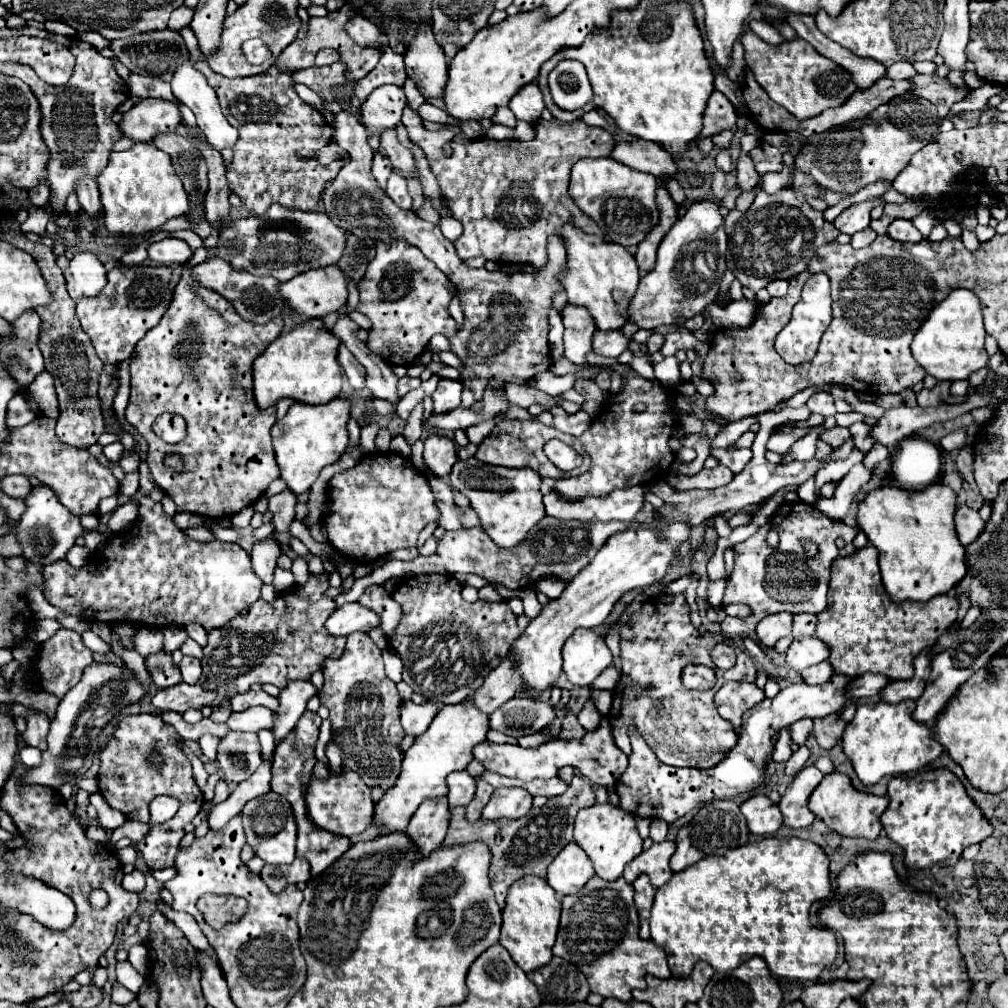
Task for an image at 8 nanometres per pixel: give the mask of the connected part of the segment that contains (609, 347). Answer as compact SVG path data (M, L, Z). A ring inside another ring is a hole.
M614 331L614 333L594 333L592 339L592 347L594 353L602 355L602 357L618 357L620 353L624 353L628 349L632 339L624 337L622 331Z

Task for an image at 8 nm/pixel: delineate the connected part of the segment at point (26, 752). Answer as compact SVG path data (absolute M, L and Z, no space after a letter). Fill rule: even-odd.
M24 745L20 749L20 761L28 767L36 767L38 761L40 761L40 751L36 747L30 747L30 745Z

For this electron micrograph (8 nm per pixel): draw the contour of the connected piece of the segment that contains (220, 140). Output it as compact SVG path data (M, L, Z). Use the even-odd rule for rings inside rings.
M188 55L188 59L176 69L174 77L172 77L172 91L176 95L176 99L180 103L184 103L186 107L192 109L192 113L196 115L198 119L198 127L204 131L206 139L218 147L218 149L224 149L224 147L234 147L236 139L238 139L238 131L226 121L226 117L222 115L220 111L220 103L218 103L218 97L214 93L214 89L208 85L208 79L194 67L194 61L192 57Z

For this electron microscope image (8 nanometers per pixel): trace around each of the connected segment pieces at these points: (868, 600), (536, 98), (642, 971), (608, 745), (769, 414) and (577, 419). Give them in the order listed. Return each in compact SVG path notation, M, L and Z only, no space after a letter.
M866 545L834 561L830 605L816 615L816 637L828 645L828 661L840 675L860 677L864 673L882 673L892 681L910 679L918 653L934 645L954 625L958 601L954 595L936 595L926 603L890 601L880 573L874 573L874 553L878 551Z
M530 83L530 85L526 85L526 89L520 89L512 97L508 107L516 115L516 119L522 119L522 121L528 121L528 123L538 121L540 113L544 111L544 101L542 101L542 93L540 93L538 85Z
M594 875L578 893L566 895L562 899L562 919L560 919L560 929L558 929L558 939L556 945L552 947L552 953L556 957L562 957L586 975L592 993L598 993L602 997L614 997L620 1001L630 1001L632 999L632 989L644 989L646 987L646 973L652 973L654 977L668 979L670 969L666 963L666 953L662 947L658 947L652 939L644 941L638 937L638 911L634 905L634 887L626 883L624 877L616 881L606 881L598 875Z
M604 719L598 729L588 731L582 739L572 739L572 741L562 741L554 739L548 743L542 743L538 747L524 749L520 745L496 745L490 741L482 741L474 747L474 759L484 765L484 769L506 775L506 777L518 777L522 781L532 781L532 779L550 779L558 773L560 767L572 765L580 769L582 775L586 775L592 783L596 785L614 785L618 777L626 771L628 757L616 747L612 739L612 731L608 721Z
M786 407L782 411L766 411L766 413L760 413L758 415L758 433L756 433L756 439L754 439L754 445L752 445L752 451L754 451L754 457L752 461L746 465L746 469L742 473L738 473L730 485L724 485L724 487L718 487L718 489L692 489L692 491L682 491L678 493L678 501L682 501L682 507L686 509L686 521L698 525L702 521L706 521L708 517L712 515L718 515L718 513L724 513L724 511L742 511L746 505L754 505L754 503L760 503L764 499L768 499L772 493L788 487L788 485L794 485L794 487L800 487L802 483L806 483L810 477L816 475L816 471L820 471L822 467L826 467L830 461L840 461L840 459L846 459L852 451L854 451L854 437L850 437L846 443L842 443L840 447L834 447L830 457L820 461L820 459L812 459L812 461L790 461L786 465L772 465L766 461L764 453L766 453L766 443L772 435L772 431L776 429L776 425L782 425L782 419L808 419L808 411L806 407L798 407L798 409L792 409L792 407Z
M556 397L558 403L550 407L550 413L554 417L553 426L569 435L580 437L591 425L591 418L588 413L579 410L575 414L566 414L562 409L562 397Z

